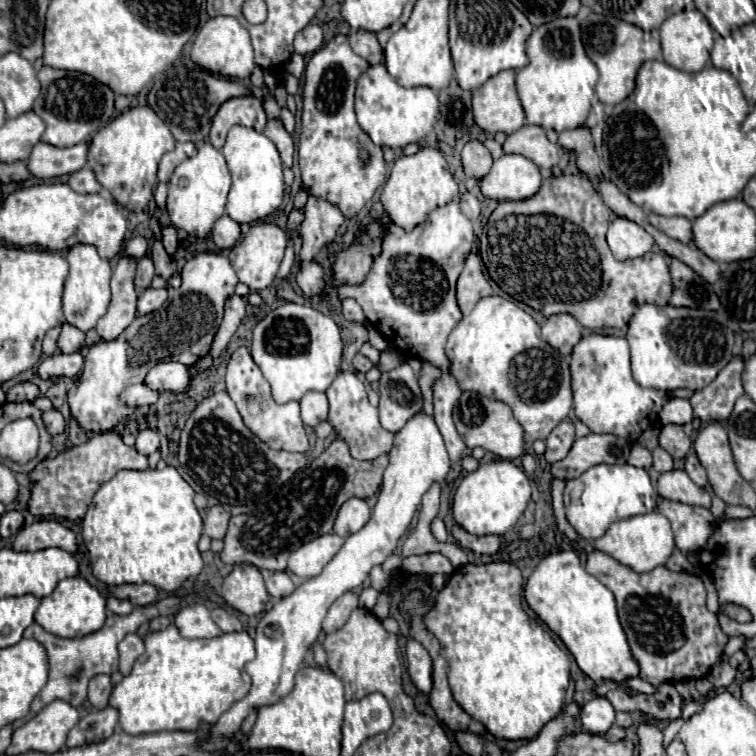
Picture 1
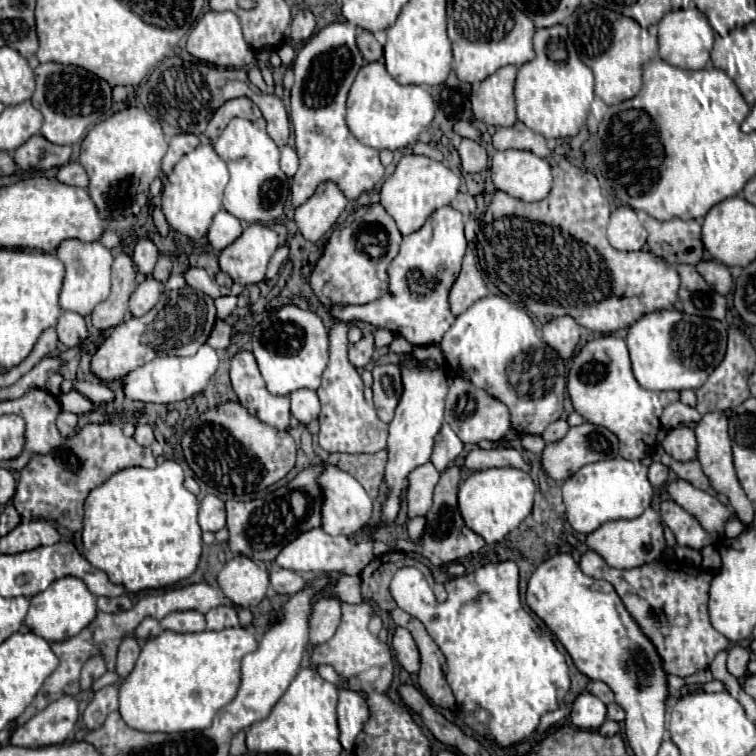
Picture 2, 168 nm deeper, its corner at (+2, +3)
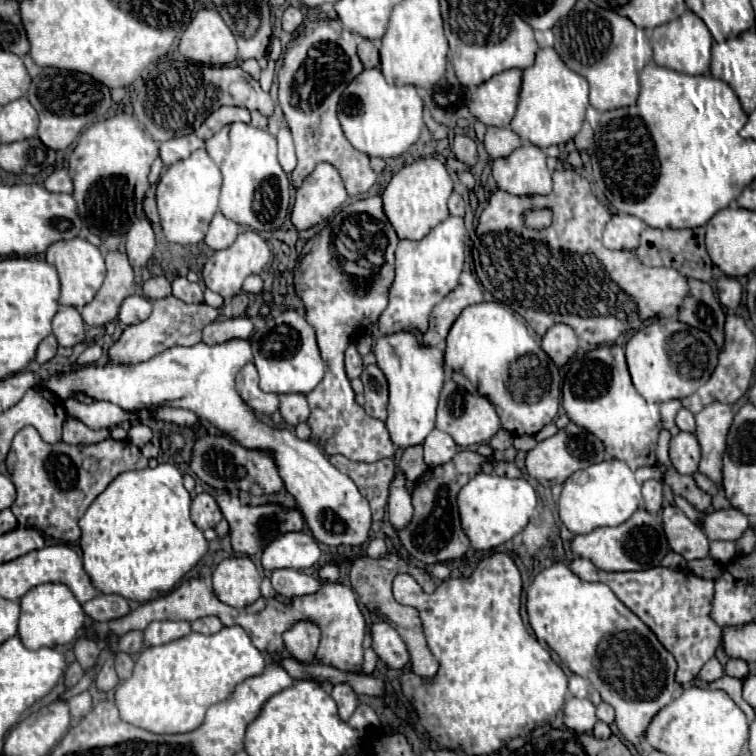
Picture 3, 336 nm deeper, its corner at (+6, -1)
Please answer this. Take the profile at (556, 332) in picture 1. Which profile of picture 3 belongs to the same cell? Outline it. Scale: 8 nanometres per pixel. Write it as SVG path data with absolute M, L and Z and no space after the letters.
M554 324L542 336L542 348L558 366L564 366L578 348L578 336L574 334L574 330L570 326Z

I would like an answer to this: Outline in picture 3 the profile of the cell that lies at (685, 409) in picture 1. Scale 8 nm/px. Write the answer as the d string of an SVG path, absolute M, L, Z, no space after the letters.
M682 408L676 416L676 426L680 430L686 430L686 432L694 432L694 414L688 412L686 408Z

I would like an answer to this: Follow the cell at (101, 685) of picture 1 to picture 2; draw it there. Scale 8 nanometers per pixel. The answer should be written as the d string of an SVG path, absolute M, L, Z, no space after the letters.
M102 654L92 656L92 658L84 664L84 668L82 668L82 678L80 678L80 686L82 686L82 690L90 690L92 682L98 680L104 672L106 672L106 664L104 664Z

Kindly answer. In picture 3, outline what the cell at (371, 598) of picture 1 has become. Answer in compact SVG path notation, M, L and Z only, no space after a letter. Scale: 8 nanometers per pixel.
M274 570L270 574L272 586L278 594L284 594L288 598L296 598L296 596L304 596L304 594L314 594L320 590L322 580L308 576L304 572L298 570Z

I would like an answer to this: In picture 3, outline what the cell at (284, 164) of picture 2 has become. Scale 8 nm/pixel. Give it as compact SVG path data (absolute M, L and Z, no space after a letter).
M282 128L278 132L278 162L286 174L290 174L296 168L296 154L292 144L292 134L288 128Z

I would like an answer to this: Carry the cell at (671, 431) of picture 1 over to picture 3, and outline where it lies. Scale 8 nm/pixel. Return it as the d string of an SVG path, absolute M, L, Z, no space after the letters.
M680 432L670 442L670 460L680 474L694 474L700 462L700 446L694 434Z

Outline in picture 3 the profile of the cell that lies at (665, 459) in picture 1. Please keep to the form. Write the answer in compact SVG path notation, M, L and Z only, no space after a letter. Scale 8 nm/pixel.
M646 480L642 484L642 496L644 496L644 508L656 516L662 508L662 480Z

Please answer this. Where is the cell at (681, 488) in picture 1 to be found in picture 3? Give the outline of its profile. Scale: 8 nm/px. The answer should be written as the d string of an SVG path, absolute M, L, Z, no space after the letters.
M714 510L714 512L704 512L700 518L700 528L706 534L710 542L714 540L738 540L742 532L748 528L748 518L736 510Z

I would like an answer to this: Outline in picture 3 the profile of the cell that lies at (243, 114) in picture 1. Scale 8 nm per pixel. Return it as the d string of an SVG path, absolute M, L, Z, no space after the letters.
M222 106L204 120L204 124L198 128L196 136L202 140L208 140L222 126L232 124L232 122L250 122L250 112L246 108L238 108L238 106Z

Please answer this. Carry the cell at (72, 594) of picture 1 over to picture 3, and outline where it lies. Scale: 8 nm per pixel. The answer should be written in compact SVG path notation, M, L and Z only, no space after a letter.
M40 584L20 600L20 606L22 614L18 622L18 636L30 650L38 650L44 646L54 648L74 642L86 620L80 602L74 598L72 590L66 584Z

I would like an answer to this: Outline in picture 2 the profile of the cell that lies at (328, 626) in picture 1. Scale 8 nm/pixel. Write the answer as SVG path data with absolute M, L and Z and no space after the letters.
M334 596L318 598L310 614L310 644L316 646L328 642L340 624L340 616L340 600Z

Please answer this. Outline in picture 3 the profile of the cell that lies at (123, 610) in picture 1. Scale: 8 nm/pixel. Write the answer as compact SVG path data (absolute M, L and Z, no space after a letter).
M100 594L94 600L86 602L82 608L92 620L98 620L98 622L122 618L130 612L128 600L118 596L118 594Z

